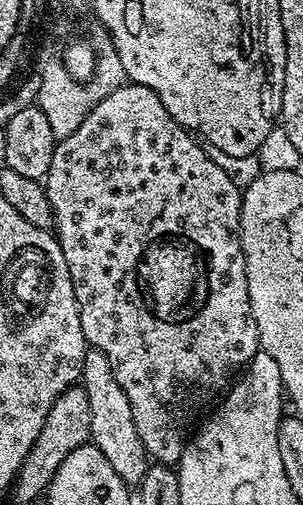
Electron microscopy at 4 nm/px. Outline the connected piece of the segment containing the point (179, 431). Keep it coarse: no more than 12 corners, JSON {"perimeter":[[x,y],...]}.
{"perimeter":[[154,91],[43,179],[149,459],[260,350],[242,190]]}

